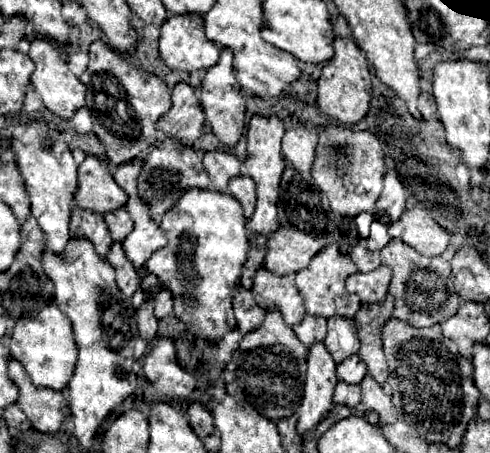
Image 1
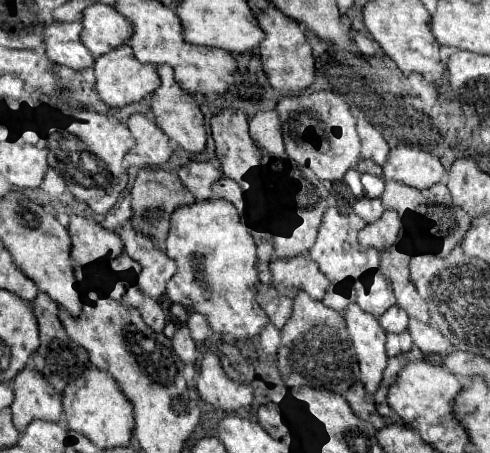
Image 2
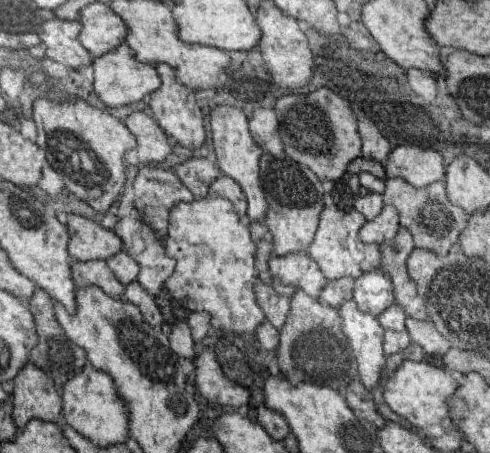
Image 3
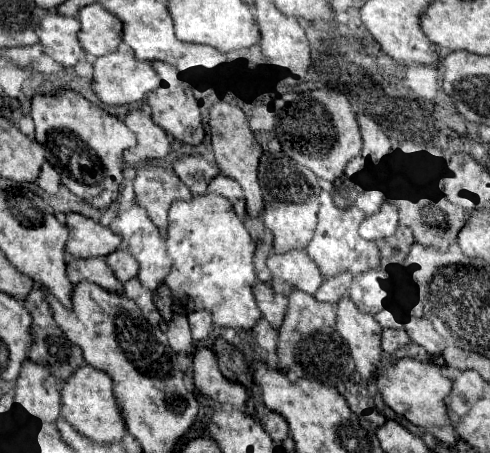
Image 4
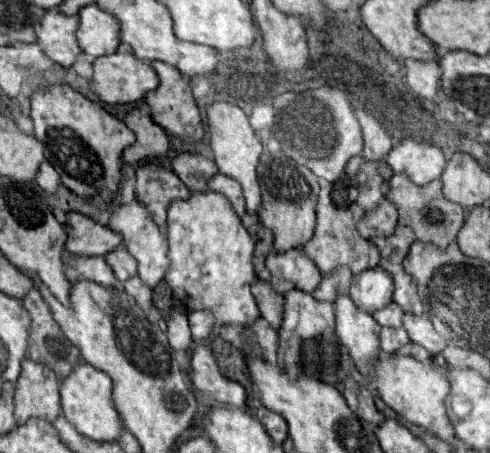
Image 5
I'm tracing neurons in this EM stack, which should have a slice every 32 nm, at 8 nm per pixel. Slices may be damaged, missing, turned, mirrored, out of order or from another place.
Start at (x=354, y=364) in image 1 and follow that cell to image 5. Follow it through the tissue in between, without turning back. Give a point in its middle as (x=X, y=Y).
(x=391, y=316)

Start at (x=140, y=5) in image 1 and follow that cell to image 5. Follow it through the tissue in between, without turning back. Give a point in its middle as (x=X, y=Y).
(x=54, y=31)

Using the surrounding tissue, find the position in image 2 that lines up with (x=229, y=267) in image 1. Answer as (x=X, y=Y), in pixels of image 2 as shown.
(x=245, y=270)

